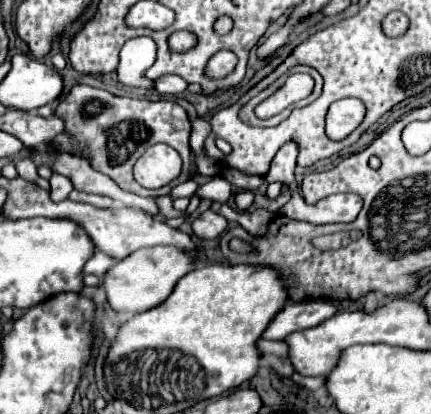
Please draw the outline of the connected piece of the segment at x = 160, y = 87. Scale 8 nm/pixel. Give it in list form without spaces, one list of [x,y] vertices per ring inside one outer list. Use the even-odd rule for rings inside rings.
[[[162,76],[156,80],[156,90],[160,94],[180,94],[186,90],[186,82],[180,76]]]

